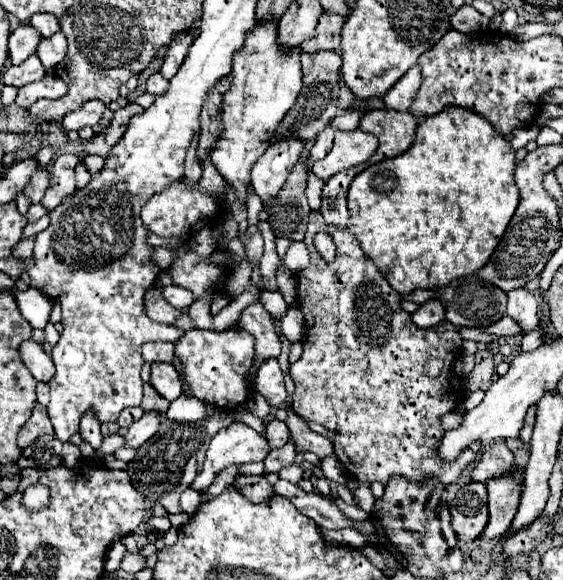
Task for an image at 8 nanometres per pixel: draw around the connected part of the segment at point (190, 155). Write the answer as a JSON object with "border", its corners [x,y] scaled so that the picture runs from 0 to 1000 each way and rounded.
{"border":[[[343,240],[339,253],[332,260],[332,274],[329,274],[329,305],[339,319],[346,319],[361,298],[361,288],[350,278],[350,253],[353,253],[353,240]]]}

